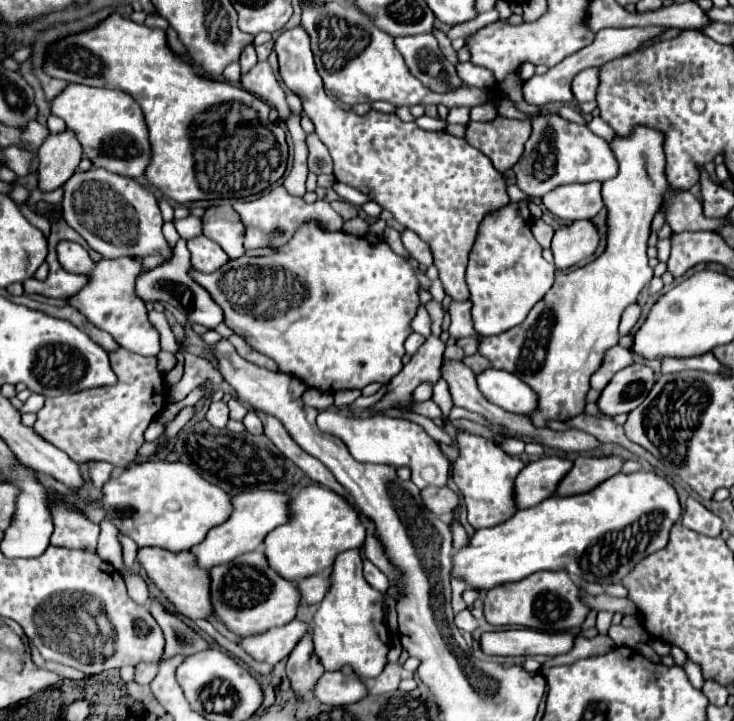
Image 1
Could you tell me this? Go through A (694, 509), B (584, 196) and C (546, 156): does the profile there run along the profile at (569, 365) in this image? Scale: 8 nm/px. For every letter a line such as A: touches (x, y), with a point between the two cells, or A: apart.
A: apart
B: touches (602, 196)
C: touches (616, 161)

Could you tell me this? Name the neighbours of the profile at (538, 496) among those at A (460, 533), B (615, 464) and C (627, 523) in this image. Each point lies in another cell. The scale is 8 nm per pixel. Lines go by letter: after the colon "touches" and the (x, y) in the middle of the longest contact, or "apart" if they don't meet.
A: apart
B: touches (562, 478)
C: touches (536, 504)

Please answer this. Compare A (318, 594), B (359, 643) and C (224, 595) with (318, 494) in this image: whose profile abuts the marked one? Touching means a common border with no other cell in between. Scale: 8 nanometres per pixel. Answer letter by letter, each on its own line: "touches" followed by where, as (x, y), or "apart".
A: touches (314, 574)
B: touches (342, 552)
C: touches (276, 570)

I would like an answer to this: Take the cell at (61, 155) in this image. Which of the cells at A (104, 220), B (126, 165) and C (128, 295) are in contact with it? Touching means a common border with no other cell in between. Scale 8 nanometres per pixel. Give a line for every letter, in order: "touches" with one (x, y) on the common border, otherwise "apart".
A: touches (68, 178)
B: touches (78, 139)
C: apart

